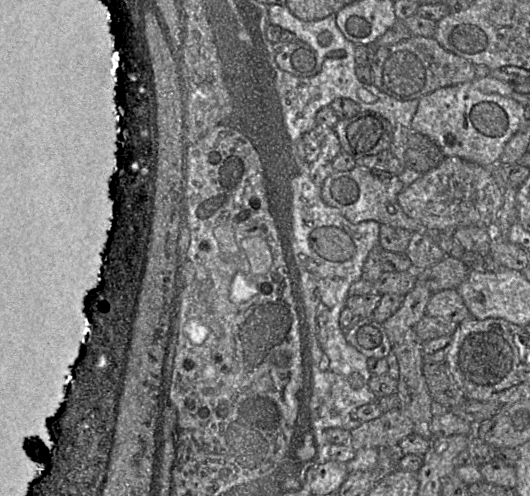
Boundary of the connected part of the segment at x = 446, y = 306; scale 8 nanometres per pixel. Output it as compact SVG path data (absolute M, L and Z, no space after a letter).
M456 289L432 293L427 303L426 315L456 324L471 318L468 308Z

